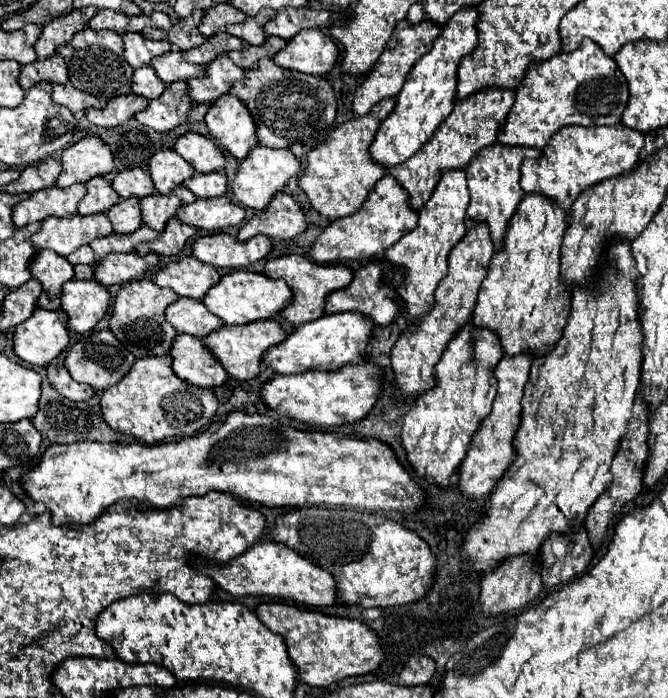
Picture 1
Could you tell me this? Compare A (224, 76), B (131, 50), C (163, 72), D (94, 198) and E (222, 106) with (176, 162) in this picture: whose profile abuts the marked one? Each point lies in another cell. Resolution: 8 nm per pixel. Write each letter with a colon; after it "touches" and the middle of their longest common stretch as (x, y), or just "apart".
A: apart
B: apart
C: apart
D: apart
E: apart

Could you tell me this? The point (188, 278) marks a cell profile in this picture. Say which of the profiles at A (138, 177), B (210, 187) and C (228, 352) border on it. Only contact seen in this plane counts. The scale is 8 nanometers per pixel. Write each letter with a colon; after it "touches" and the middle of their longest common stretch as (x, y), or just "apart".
A: apart
B: apart
C: apart

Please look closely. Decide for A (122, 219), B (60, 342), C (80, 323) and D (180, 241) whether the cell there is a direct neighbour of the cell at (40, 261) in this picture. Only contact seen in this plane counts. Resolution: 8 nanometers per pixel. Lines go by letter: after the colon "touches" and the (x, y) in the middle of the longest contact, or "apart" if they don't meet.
A: apart
B: touches (48, 309)
C: touches (62, 289)
D: apart

